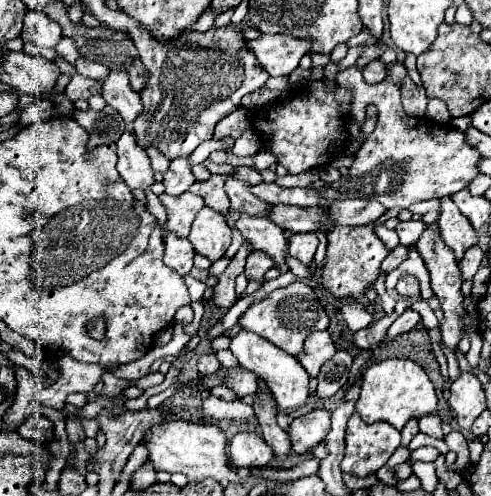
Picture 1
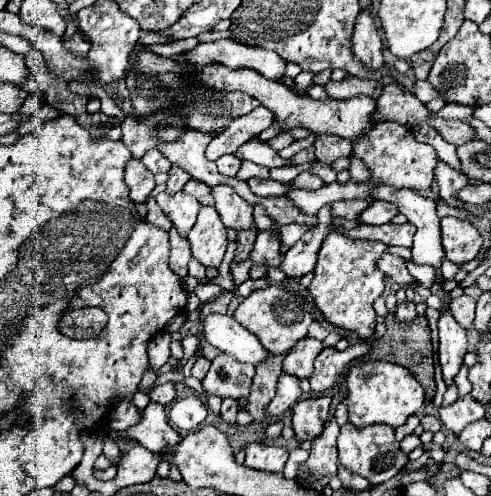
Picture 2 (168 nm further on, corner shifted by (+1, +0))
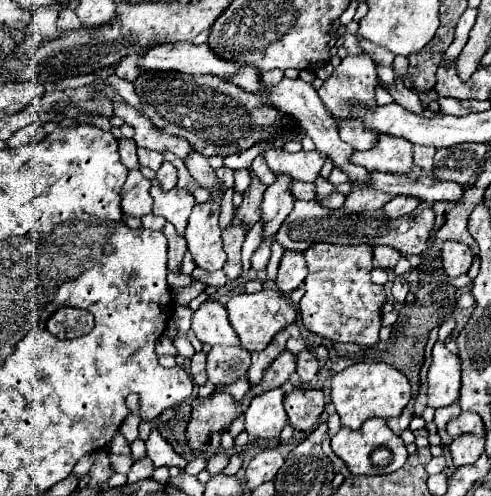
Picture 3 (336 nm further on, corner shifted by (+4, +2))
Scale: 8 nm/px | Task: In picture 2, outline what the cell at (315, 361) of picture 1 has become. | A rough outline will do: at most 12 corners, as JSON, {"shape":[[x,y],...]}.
{"shape":[[313,337],[283,359],[283,371],[299,379],[313,375],[323,349]]}

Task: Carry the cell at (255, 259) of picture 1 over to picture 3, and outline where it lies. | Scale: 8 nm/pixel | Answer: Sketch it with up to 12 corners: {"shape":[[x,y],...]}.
{"shape":[[276,173],[262,201],[264,237],[292,211],[292,177]]}

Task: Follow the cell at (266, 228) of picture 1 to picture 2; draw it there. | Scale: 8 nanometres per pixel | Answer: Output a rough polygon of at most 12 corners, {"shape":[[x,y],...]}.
{"shape":[[223,185],[213,189],[225,227],[249,229],[253,207]]}

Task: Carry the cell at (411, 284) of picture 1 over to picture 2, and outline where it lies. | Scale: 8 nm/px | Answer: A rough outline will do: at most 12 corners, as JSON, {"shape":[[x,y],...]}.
{"shape":[[383,253],[379,269],[399,287],[411,287],[415,279],[405,259]]}

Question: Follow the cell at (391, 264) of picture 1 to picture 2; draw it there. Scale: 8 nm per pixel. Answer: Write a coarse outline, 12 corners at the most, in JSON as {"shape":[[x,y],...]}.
{"shape":[[409,259],[407,265],[419,283],[431,287],[435,279],[433,267],[417,265]]}

